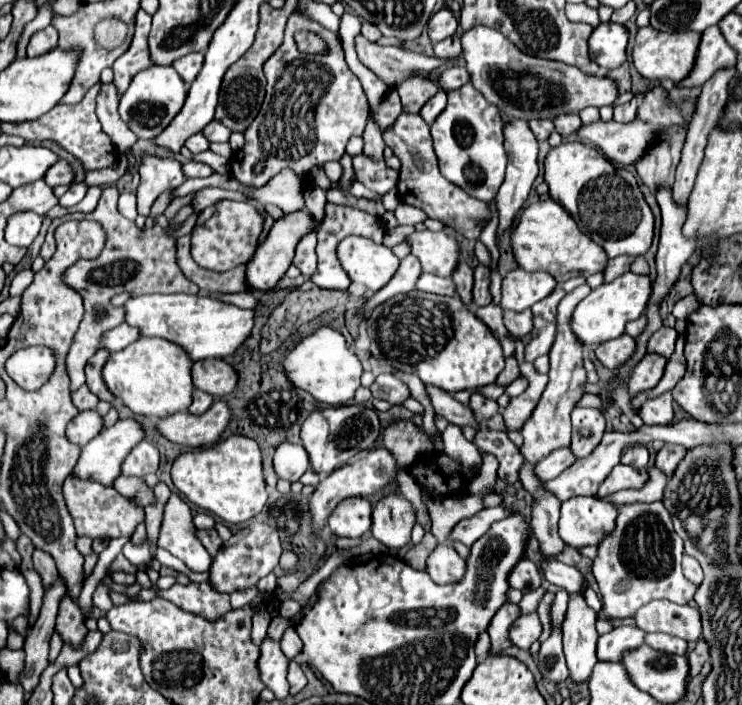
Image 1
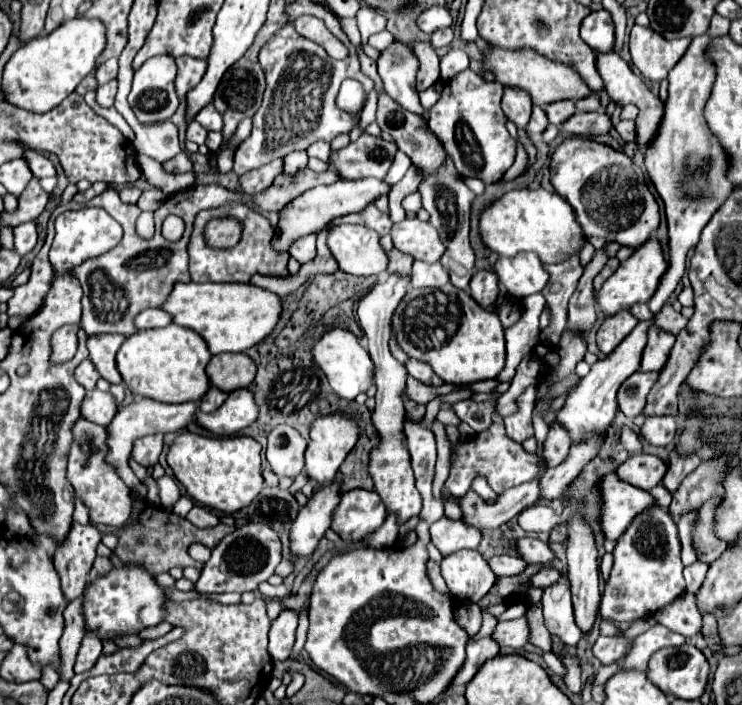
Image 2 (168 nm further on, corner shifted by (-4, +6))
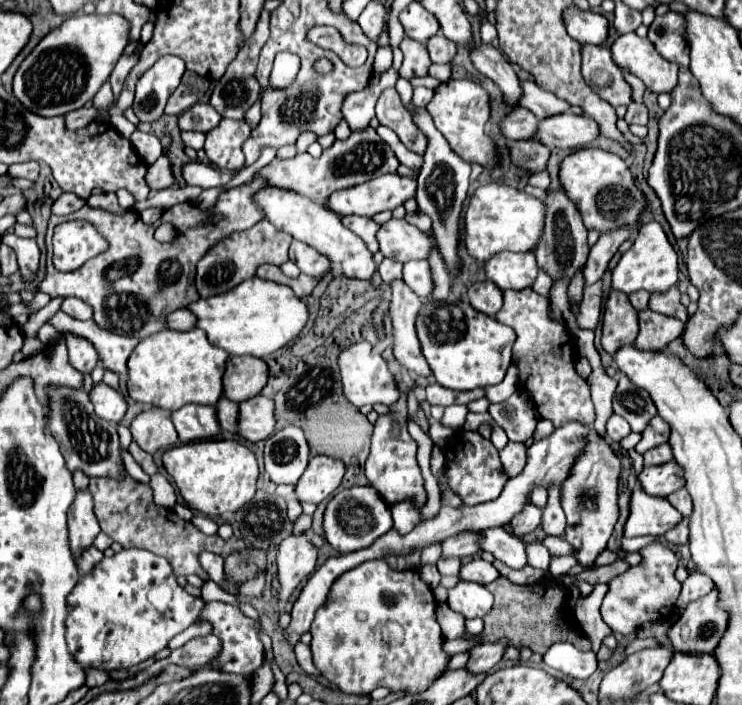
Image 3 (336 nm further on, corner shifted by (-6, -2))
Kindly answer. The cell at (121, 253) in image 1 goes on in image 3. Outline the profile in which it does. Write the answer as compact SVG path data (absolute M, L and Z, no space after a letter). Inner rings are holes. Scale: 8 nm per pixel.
M254 178L252 182L246 182L238 188L230 188L218 196L214 210L200 210L192 202L176 204L164 210L158 220L158 226L164 222L172 222L182 232L182 236L172 244L158 242L154 238L156 224L152 226L144 224L140 214L132 210L124 214L112 214L102 208L83 206L78 212L67 216L52 216L48 222L50 232L52 226L62 222L88 220L98 228L98 232L104 238L108 238L110 248L104 254L88 260L82 268L74 272L58 272L54 270L54 266L48 266L46 278L36 286L36 292L44 292L50 298L76 296L92 306L94 322L102 330L144 340L150 334L156 334L158 330L166 328L164 304L166 304L166 314L170 314L172 310L184 308L198 298L194 286L194 274L196 274L196 262L206 254L206 250L224 236L252 228L256 222L264 218L264 214L260 214L260 206L252 202L252 194L256 194L256 190L264 190L264 186L270 186L270 182L266 184L264 180ZM212 212L222 214L222 218L218 222L204 222L204 218L212 218Z

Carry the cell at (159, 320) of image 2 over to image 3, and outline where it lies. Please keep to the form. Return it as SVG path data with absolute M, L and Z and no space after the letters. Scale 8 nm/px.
M188 308L174 310L166 318L166 326L172 328L172 330L192 330L194 328L194 322L196 322L196 318L194 318L194 314Z

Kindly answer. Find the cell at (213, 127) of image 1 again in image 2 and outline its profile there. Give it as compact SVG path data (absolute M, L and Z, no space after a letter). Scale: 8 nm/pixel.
M206 104L204 108L198 110L198 114L194 116L196 122L200 122L206 130L222 130L222 116L218 114L218 110L214 108L214 104Z

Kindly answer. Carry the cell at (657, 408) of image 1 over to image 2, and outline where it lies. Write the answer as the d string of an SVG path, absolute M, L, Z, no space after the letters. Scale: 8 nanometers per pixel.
M646 418L644 426L640 428L642 440L652 446L670 446L676 438L676 432L676 418Z

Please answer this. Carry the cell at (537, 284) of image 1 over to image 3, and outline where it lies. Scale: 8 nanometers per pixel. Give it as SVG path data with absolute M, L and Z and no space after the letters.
M500 252L484 264L484 270L500 290L526 290L538 276L532 252Z

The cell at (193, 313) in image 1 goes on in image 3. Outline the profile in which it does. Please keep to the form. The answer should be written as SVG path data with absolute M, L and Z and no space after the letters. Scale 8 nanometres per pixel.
M258 276L238 284L234 290L216 294L212 298L198 298L188 304L196 314L196 328L202 328L210 344L226 350L230 356L256 356L264 358L278 348L290 344L308 320L306 304L294 292L276 282L260 280Z

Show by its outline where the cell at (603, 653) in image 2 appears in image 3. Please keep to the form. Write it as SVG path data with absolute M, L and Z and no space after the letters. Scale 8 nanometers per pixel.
M558 642L550 646L550 650L544 654L544 664L552 666L554 670L566 676L586 680L596 670L598 658L596 658L596 652L592 650L582 652L570 642Z

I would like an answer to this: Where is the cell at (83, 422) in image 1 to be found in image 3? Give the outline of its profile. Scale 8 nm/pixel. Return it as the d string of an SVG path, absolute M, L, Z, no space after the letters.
M104 382L96 384L92 388L90 402L94 404L94 412L100 418L108 420L108 422L118 424L124 418L124 414L126 414L126 400L116 390L112 390L110 386L106 386Z

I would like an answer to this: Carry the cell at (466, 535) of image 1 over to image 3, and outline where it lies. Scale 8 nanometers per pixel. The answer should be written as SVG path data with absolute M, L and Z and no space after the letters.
M440 558L440 560L438 560L438 570L440 570L440 574L458 576L458 574L460 574L460 566L462 566L462 558Z

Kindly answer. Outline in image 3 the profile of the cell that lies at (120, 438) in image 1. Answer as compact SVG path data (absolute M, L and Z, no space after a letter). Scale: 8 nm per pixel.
M188 404L188 406L182 406L180 410L174 410L170 418L182 444L194 442L194 440L206 440L220 432L214 406Z

